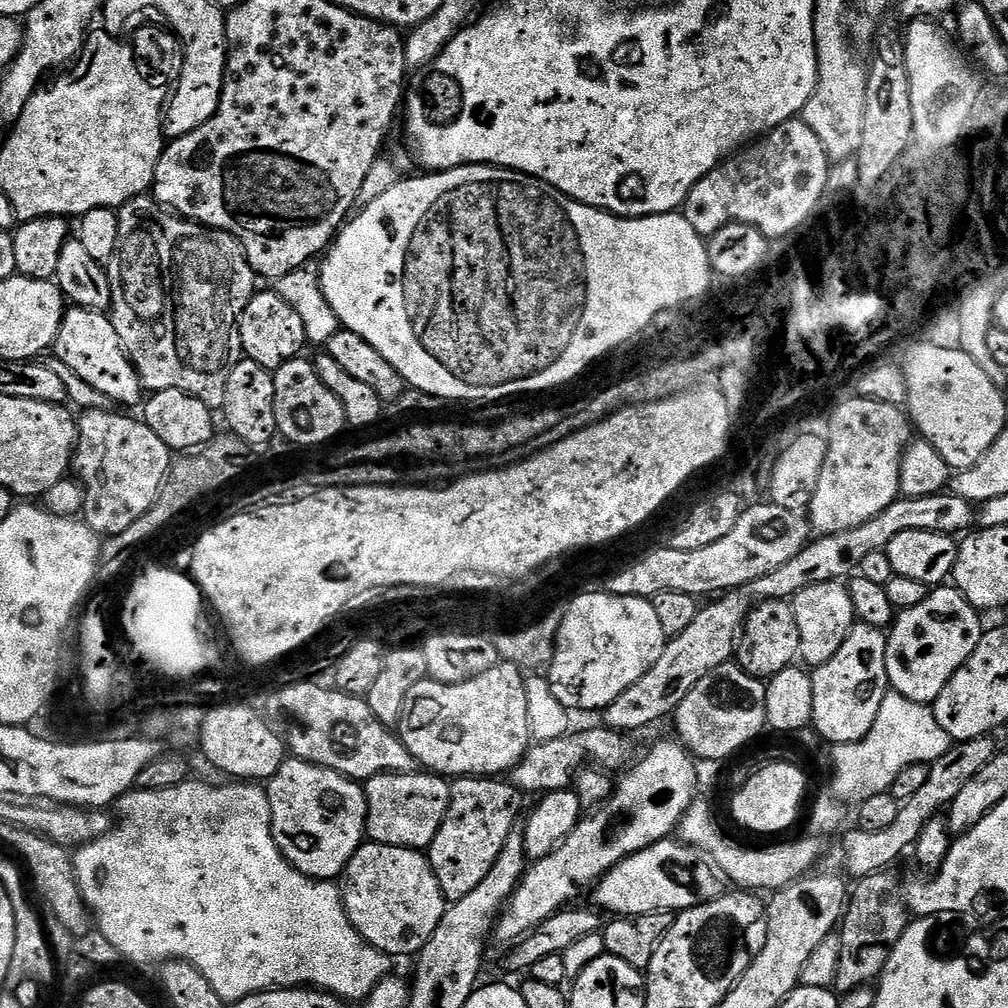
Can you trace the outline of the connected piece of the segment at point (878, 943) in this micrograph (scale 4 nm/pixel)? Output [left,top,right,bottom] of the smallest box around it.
[834,870,910,993]

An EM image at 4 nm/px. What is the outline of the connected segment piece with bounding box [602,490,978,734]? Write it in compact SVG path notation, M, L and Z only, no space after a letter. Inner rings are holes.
M945 490L926 498L910 498L904 496L891 504L878 518L870 518L870 522L862 522L862 526L854 526L854 530L839 532L834 536L823 536L813 539L786 566L778 566L778 570L770 570L770 574L762 574L762 578L754 578L733 592L723 593L697 611L694 622L690 622L682 634L671 637L662 650L662 658L630 686L608 708L603 709L603 727L612 728L616 732L636 734L639 728L648 728L659 720L673 715L681 702L718 666L729 663L733 659L740 633L744 630L744 620L748 613L763 600L791 601L806 586L818 586L835 580L843 581L860 569L866 554L874 554L888 549L890 542L898 538L906 530L926 530L937 532L943 536L955 537L956 532L964 534L977 523L978 508L966 498L958 498L951 491Z

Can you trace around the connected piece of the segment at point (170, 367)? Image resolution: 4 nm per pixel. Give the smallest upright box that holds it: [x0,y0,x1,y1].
[116,194,258,409]

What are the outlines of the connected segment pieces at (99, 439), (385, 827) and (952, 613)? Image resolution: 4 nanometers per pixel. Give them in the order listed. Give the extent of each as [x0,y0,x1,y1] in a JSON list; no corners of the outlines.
[[72,409,173,538],[363,770,450,850],[886,586,986,706]]

